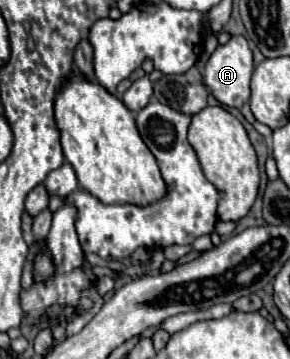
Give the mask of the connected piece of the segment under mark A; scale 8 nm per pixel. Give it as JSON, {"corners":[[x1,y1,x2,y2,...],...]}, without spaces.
{"corners":[[231,36,225,46,217,46,205,64,203,84,211,90,215,100,229,108,241,108,249,100,249,82,253,74,253,56,247,40,243,36]]}

